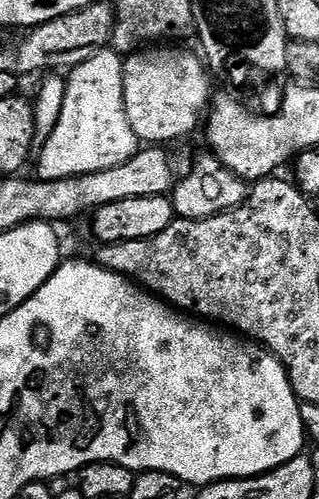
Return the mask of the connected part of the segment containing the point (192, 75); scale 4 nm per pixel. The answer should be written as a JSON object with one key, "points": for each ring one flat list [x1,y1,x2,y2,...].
{"points":[[172,46,142,49,124,60,127,120,145,145,170,145,191,134,196,127,198,130,211,103,210,72,202,56,189,51,172,51,169,47]]}

